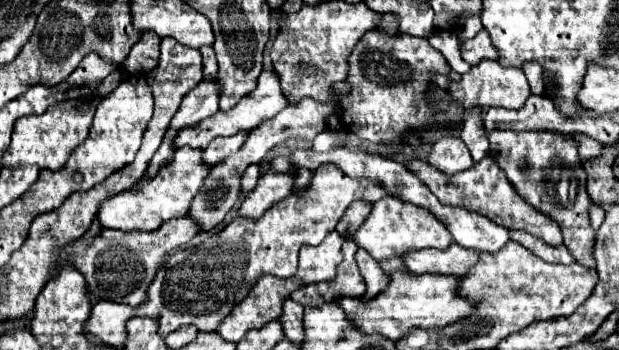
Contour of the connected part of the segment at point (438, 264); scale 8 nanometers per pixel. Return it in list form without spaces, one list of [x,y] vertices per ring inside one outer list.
[[[452,243],[446,251],[440,249],[422,249],[402,257],[406,269],[410,273],[440,273],[440,275],[454,275],[464,277],[472,265],[478,261],[478,253],[474,249],[464,249]]]

